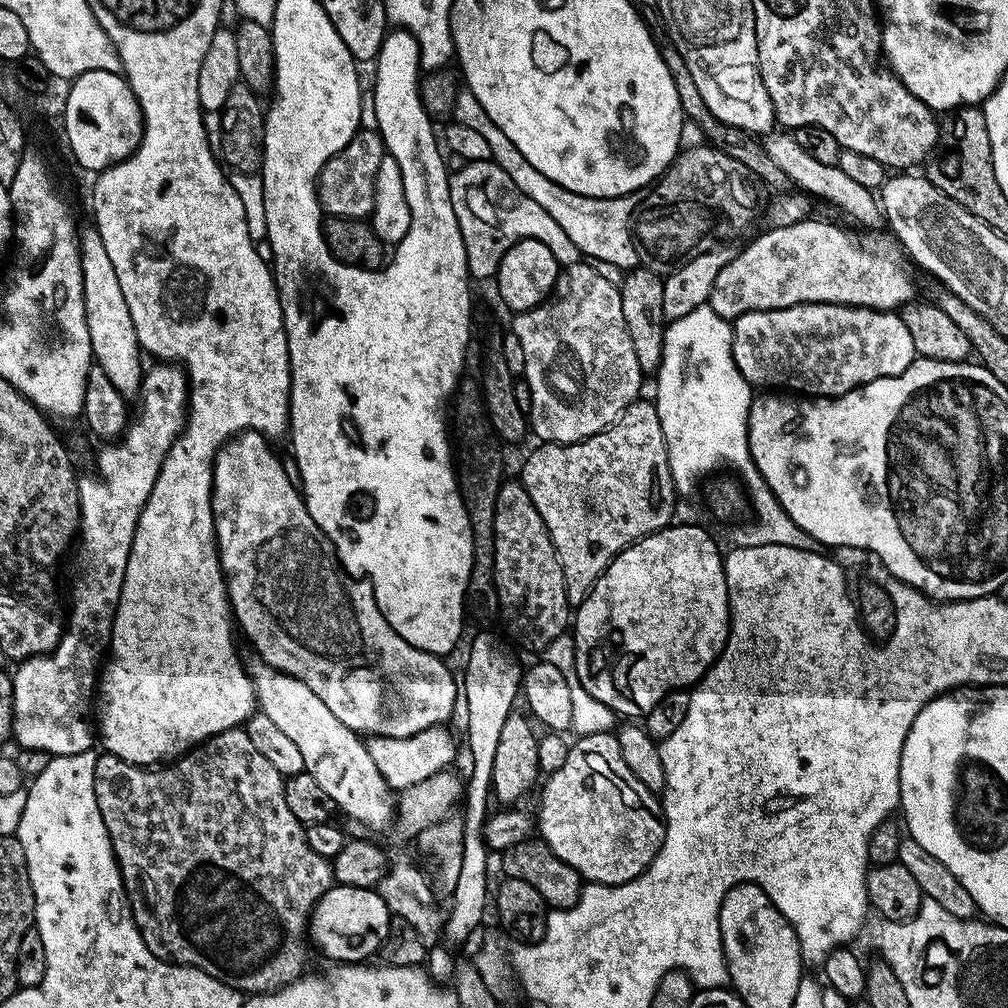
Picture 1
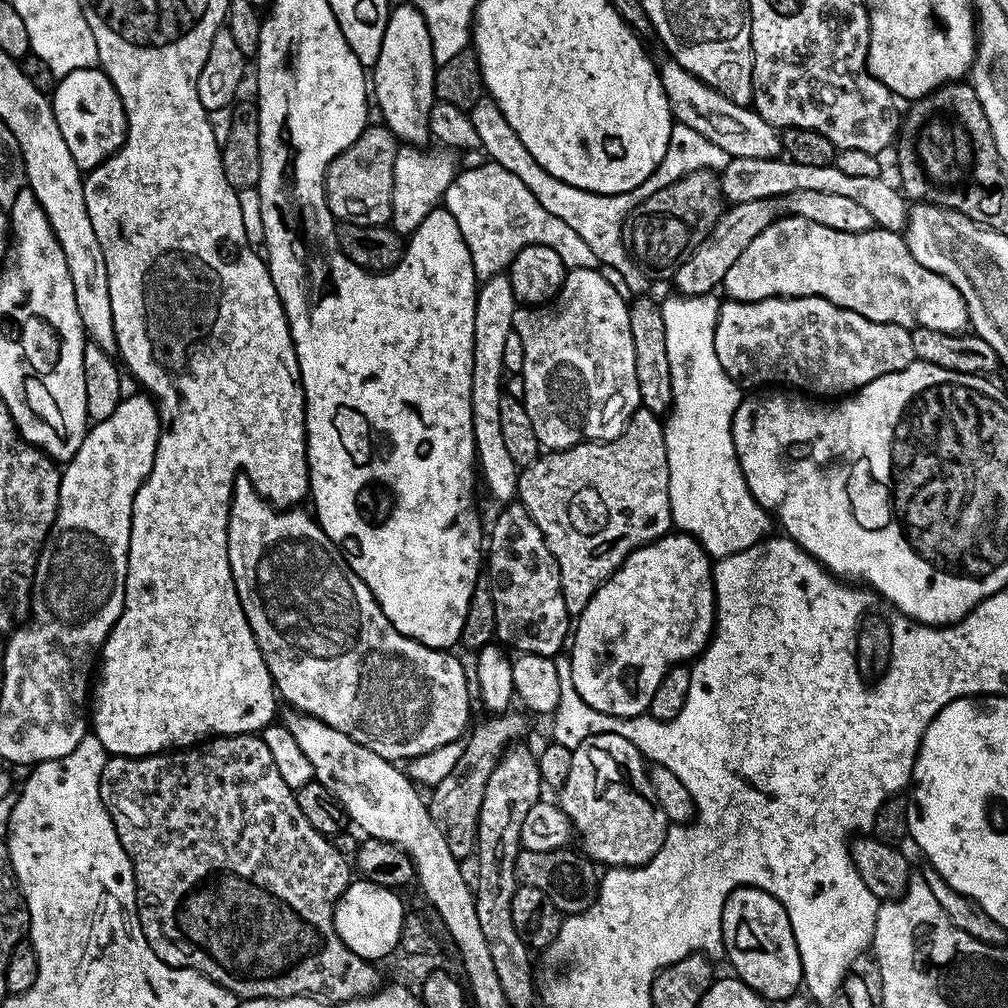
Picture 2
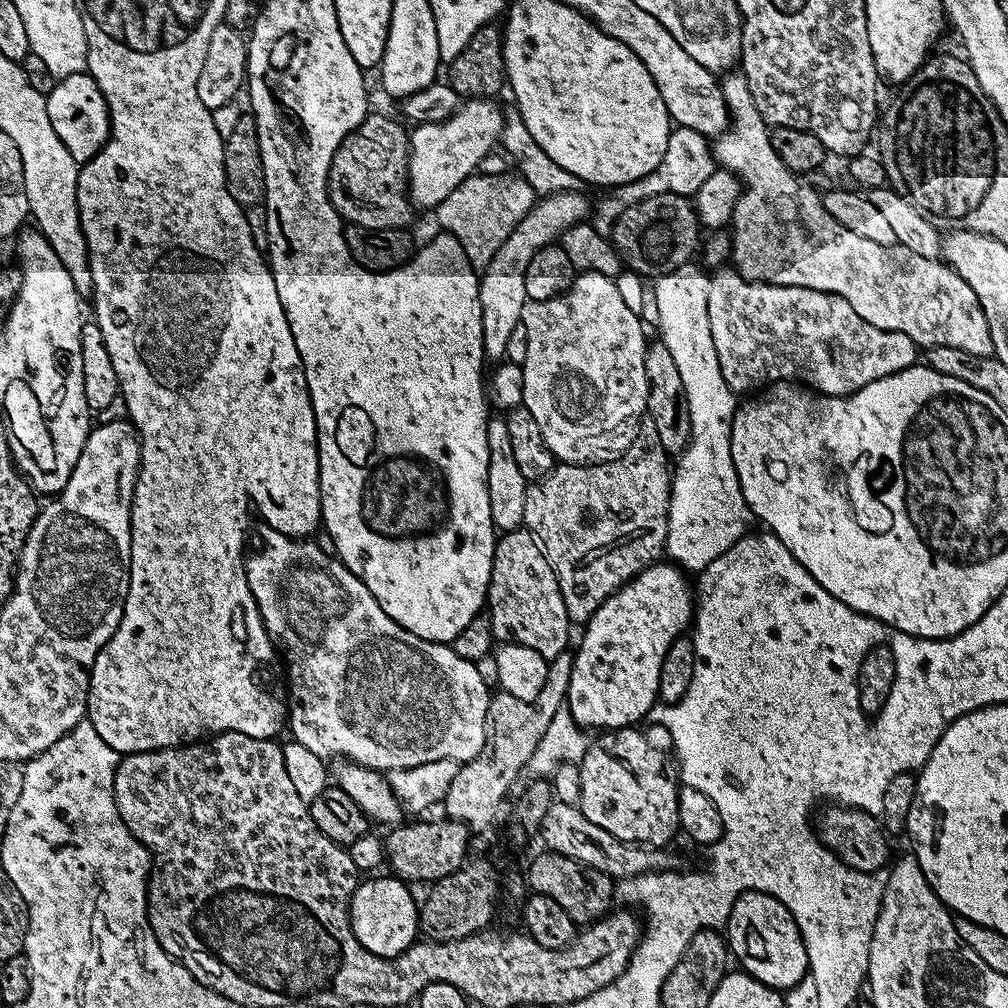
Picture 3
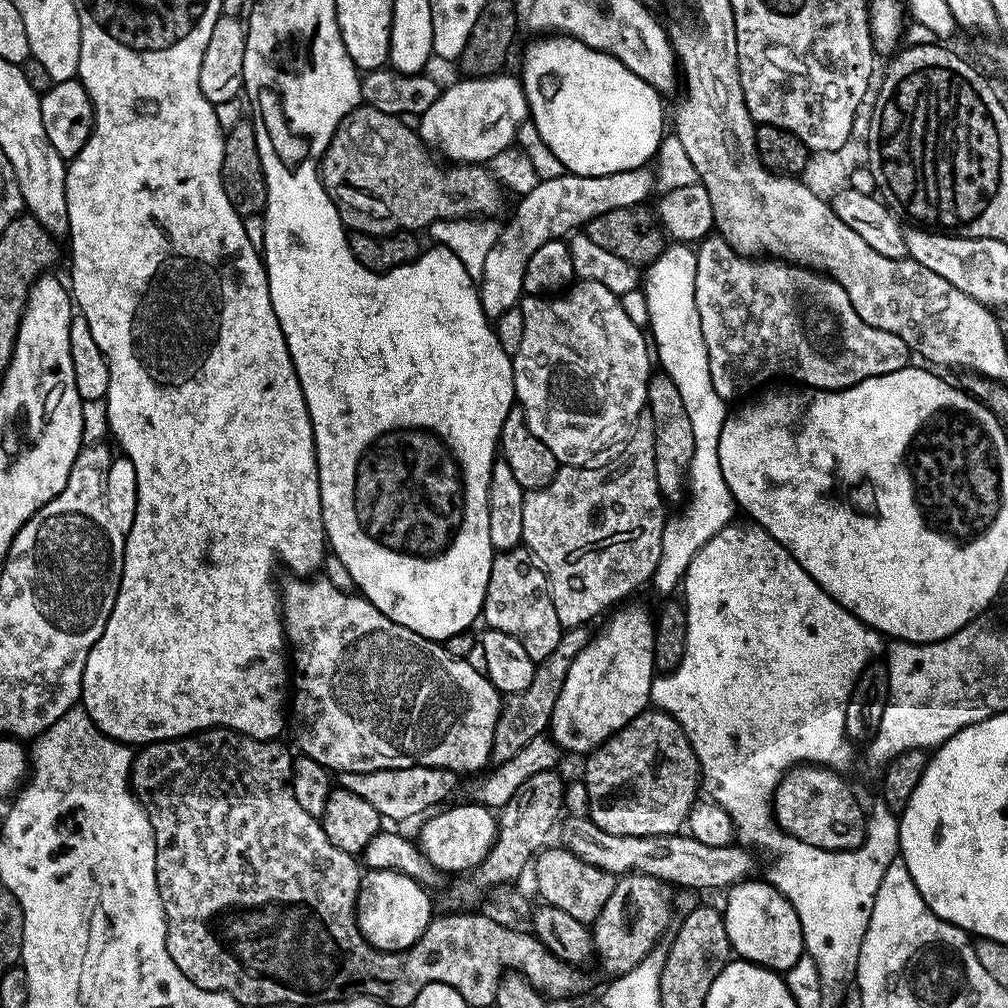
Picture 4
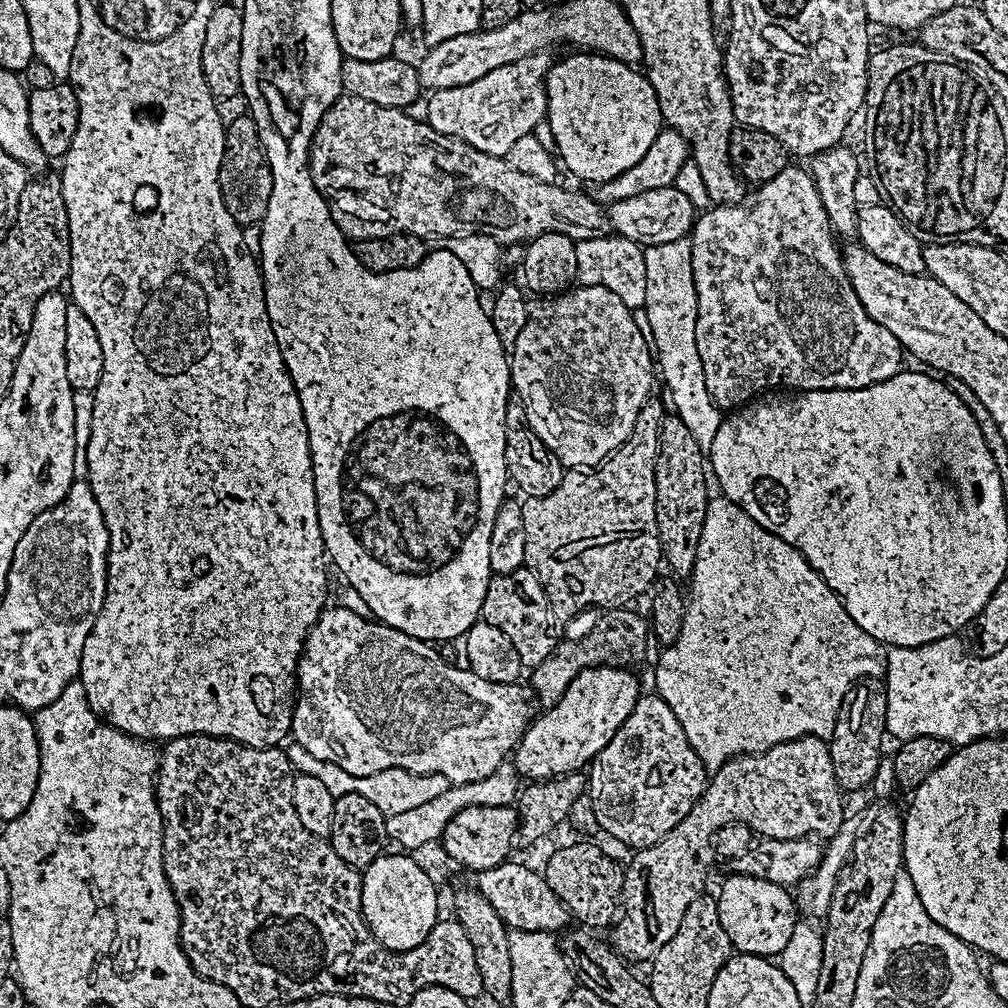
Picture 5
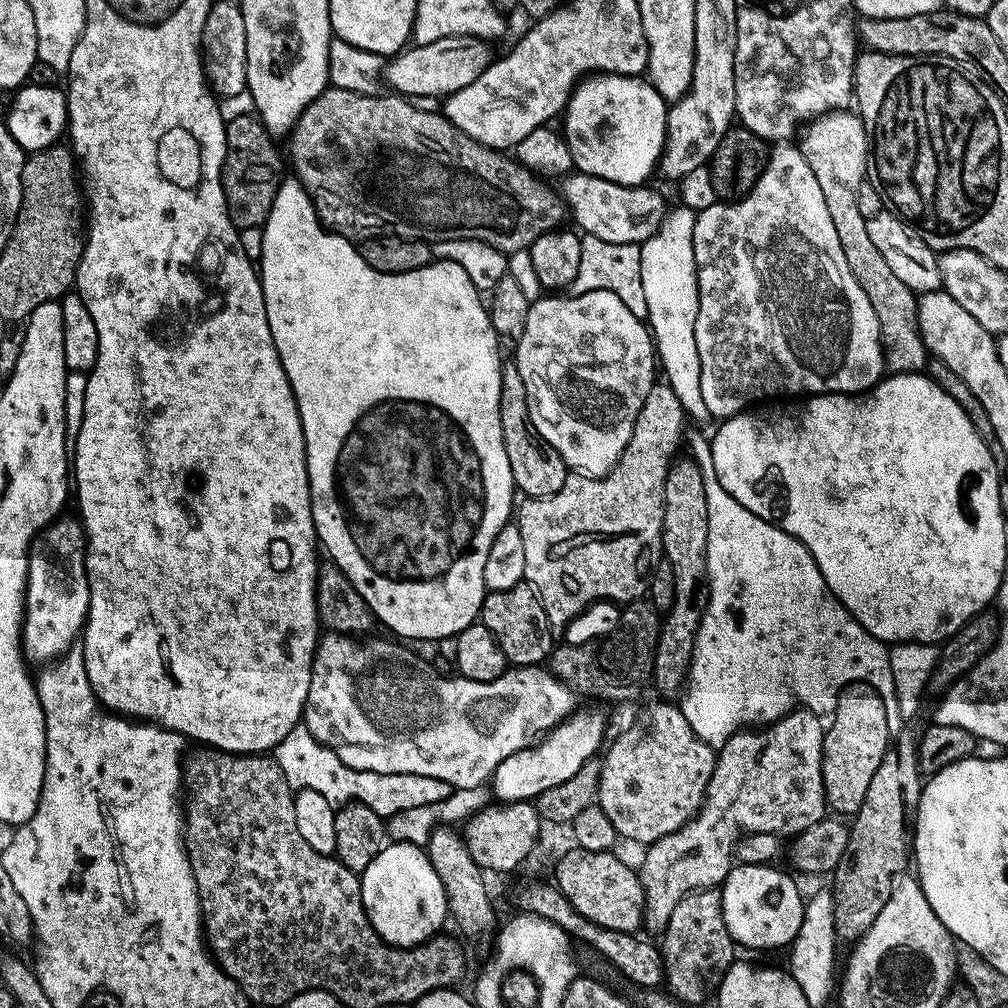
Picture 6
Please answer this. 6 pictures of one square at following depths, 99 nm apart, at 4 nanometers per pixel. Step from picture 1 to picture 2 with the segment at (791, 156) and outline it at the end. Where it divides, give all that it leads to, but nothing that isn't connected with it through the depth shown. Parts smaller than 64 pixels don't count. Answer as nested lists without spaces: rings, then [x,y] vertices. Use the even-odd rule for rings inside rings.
[[[671,58],[659,65],[660,81],[668,99],[675,123],[685,124],[720,146],[731,158],[779,157],[782,152],[782,136],[771,124],[767,124],[751,107],[730,102],[718,90],[706,86],[694,74],[690,74],[678,62]]]

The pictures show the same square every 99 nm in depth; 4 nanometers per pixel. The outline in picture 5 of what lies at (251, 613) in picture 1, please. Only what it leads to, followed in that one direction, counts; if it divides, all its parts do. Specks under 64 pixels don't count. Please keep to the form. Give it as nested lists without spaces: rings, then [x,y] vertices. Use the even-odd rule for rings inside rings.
[[[328,606],[321,612],[316,620],[316,625],[308,631],[308,637],[304,643],[304,655],[298,661],[298,696],[304,701],[301,704],[299,701],[293,707],[290,729],[291,739],[294,738],[300,743],[299,751],[314,754],[314,758],[330,762],[334,766],[346,770],[346,774],[355,776],[378,774],[378,770],[401,768],[407,772],[421,772],[427,776],[445,776],[452,784],[481,780],[505,763],[509,759],[510,753],[519,744],[524,729],[528,727],[530,717],[533,715],[532,708],[528,705],[523,690],[520,689],[521,685],[519,683],[499,684],[490,682],[486,678],[478,678],[478,674],[474,674],[467,667],[445,660],[439,651],[435,652],[432,649],[435,647],[429,641],[419,640],[402,630],[391,628],[389,624],[382,624],[375,618],[364,616],[359,616],[358,613],[351,612],[348,608]]]

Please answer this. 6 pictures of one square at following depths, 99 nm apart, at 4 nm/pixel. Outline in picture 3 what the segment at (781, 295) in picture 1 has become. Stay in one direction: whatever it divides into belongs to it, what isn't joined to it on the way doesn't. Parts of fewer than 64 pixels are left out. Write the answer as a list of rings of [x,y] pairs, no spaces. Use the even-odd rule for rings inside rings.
[[[750,97],[748,124],[732,124],[728,131],[720,133],[714,140],[714,155],[719,167],[738,170],[744,183],[730,221],[731,227],[736,227],[730,232],[730,260],[736,263],[733,264],[735,271],[747,280],[757,280],[759,284],[802,286],[834,294],[850,302],[850,306],[854,306],[854,314],[870,322],[870,326],[906,334],[924,350],[954,346],[958,350],[966,350],[966,354],[993,355],[986,314],[966,281],[939,259],[922,258],[922,254],[914,254],[914,250],[906,250],[897,243],[882,246],[878,242],[870,242],[862,238],[862,234],[846,230],[842,222],[834,222],[832,215],[824,209],[821,193],[803,184],[800,181],[803,179],[797,173],[789,172],[778,154],[774,154],[769,131],[762,114],[758,114],[758,106],[754,106],[754,98]]]

